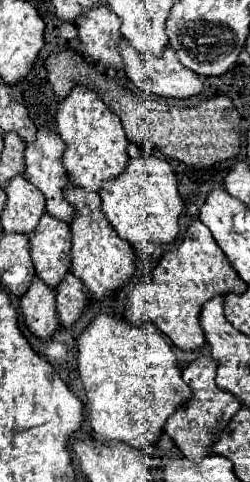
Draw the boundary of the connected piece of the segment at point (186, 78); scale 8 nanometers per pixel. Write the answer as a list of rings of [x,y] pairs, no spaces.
[[[121,39],[119,49],[125,59],[125,73],[129,81],[133,81],[139,89],[145,89],[147,93],[153,93],[159,97],[173,97],[173,99],[189,99],[203,93],[203,81],[199,79],[199,75],[195,75],[193,71],[187,71],[187,67],[179,63],[175,51],[171,51],[171,47],[163,51],[163,57],[151,57],[151,55],[139,55],[125,39]]]

